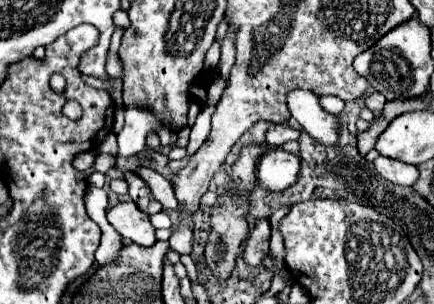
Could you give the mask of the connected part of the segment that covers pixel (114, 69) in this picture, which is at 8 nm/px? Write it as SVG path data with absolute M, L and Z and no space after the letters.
M116 29L110 41L110 49L108 49L108 65L106 65L106 73L110 77L122 77L122 63L118 59L118 47L120 47L120 39L122 39L122 29Z

